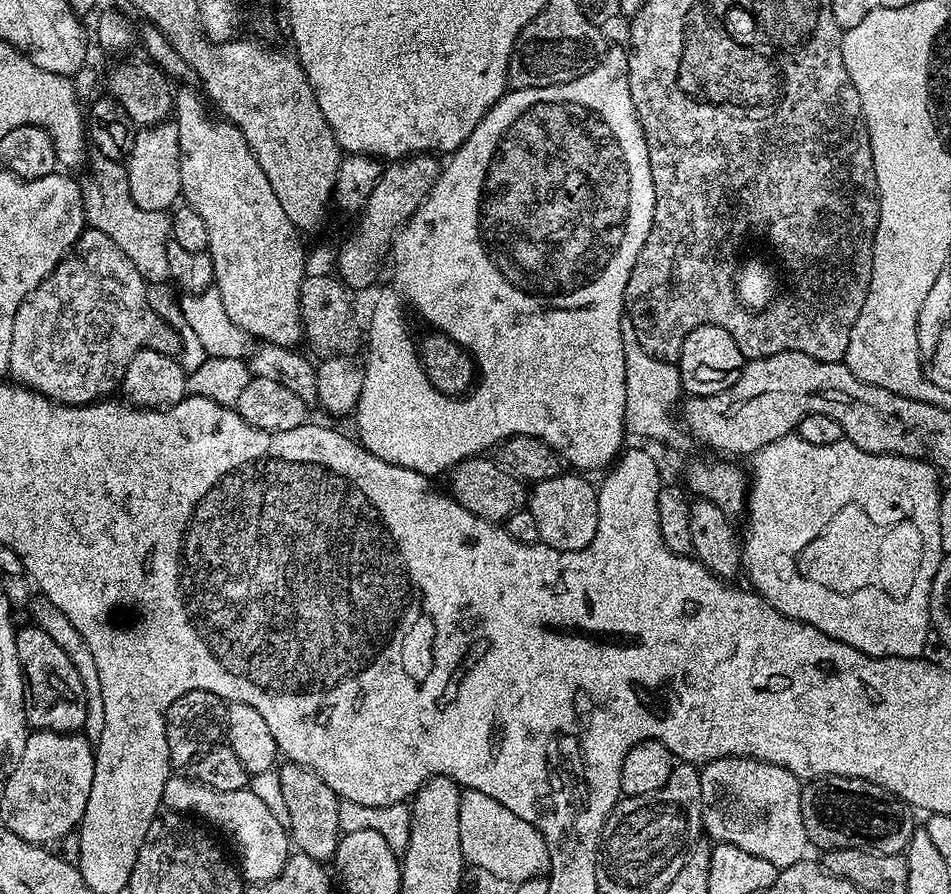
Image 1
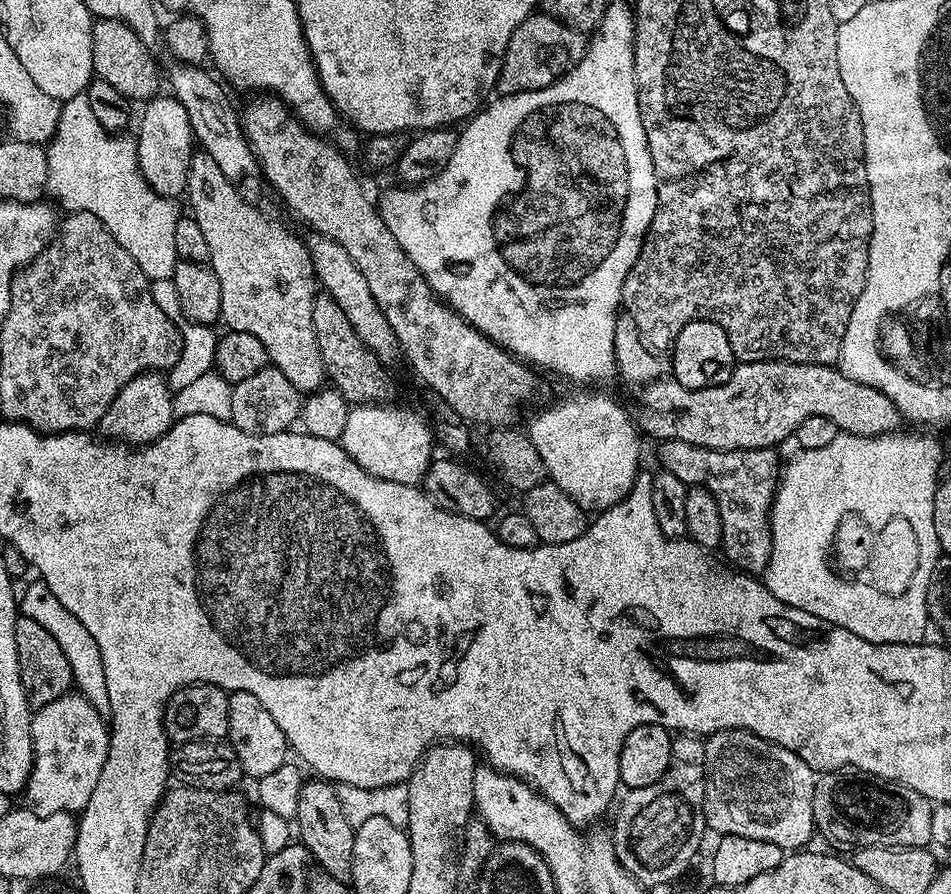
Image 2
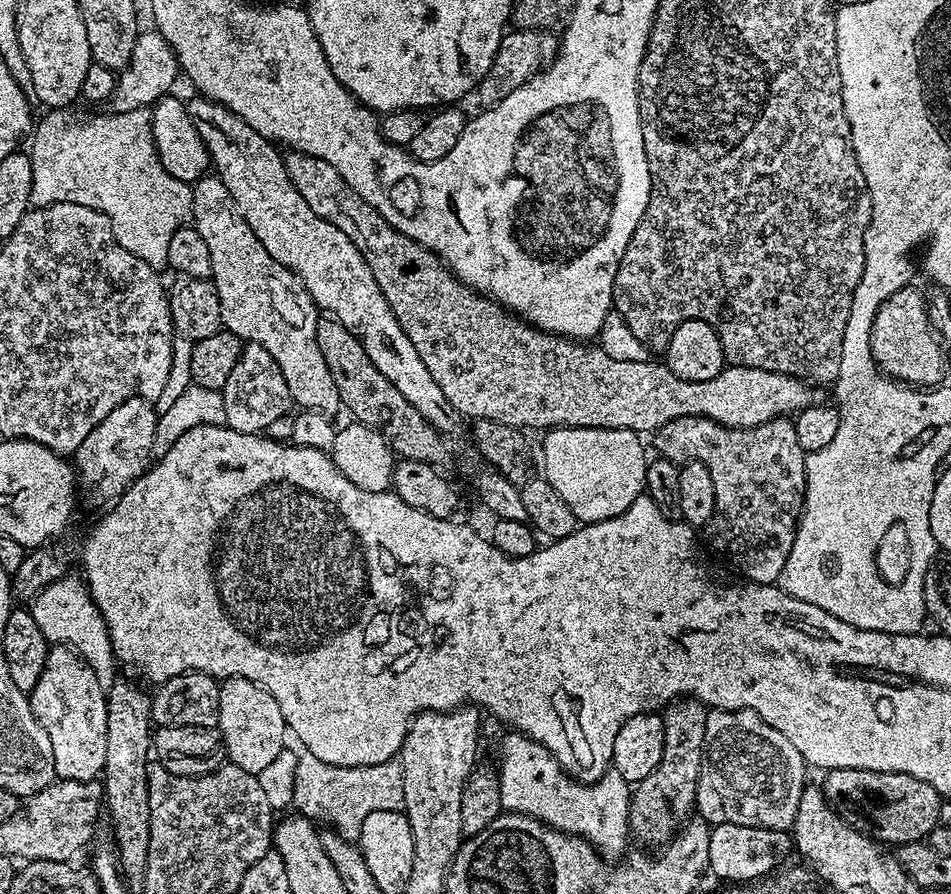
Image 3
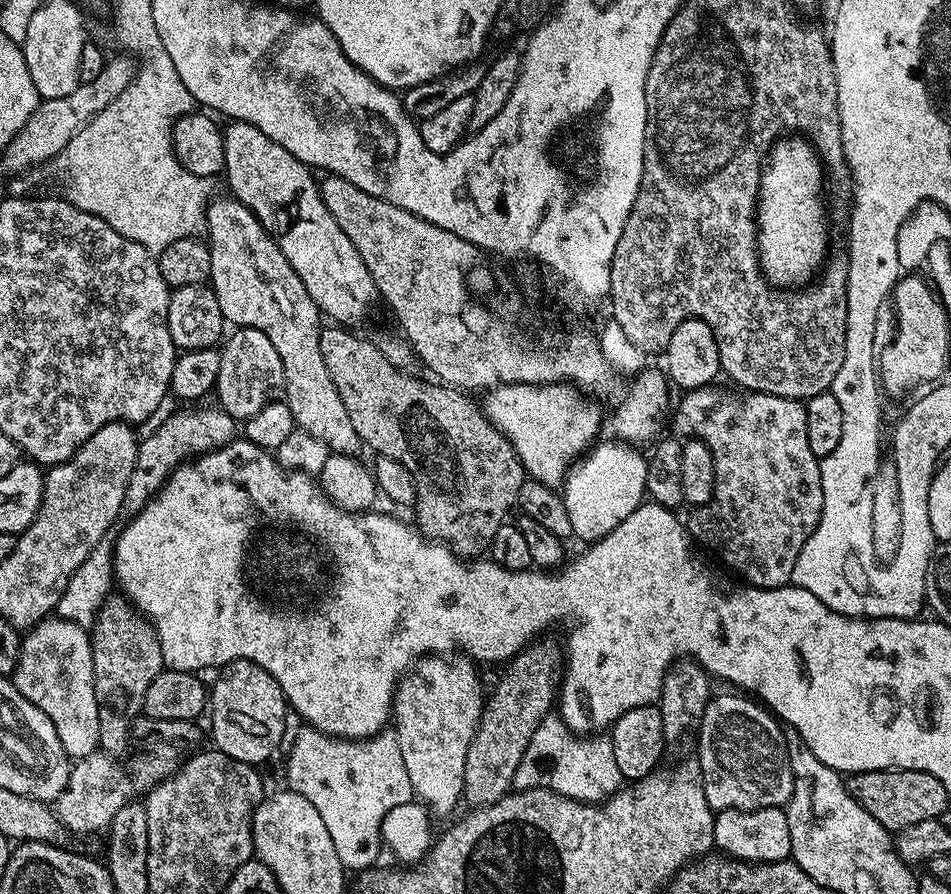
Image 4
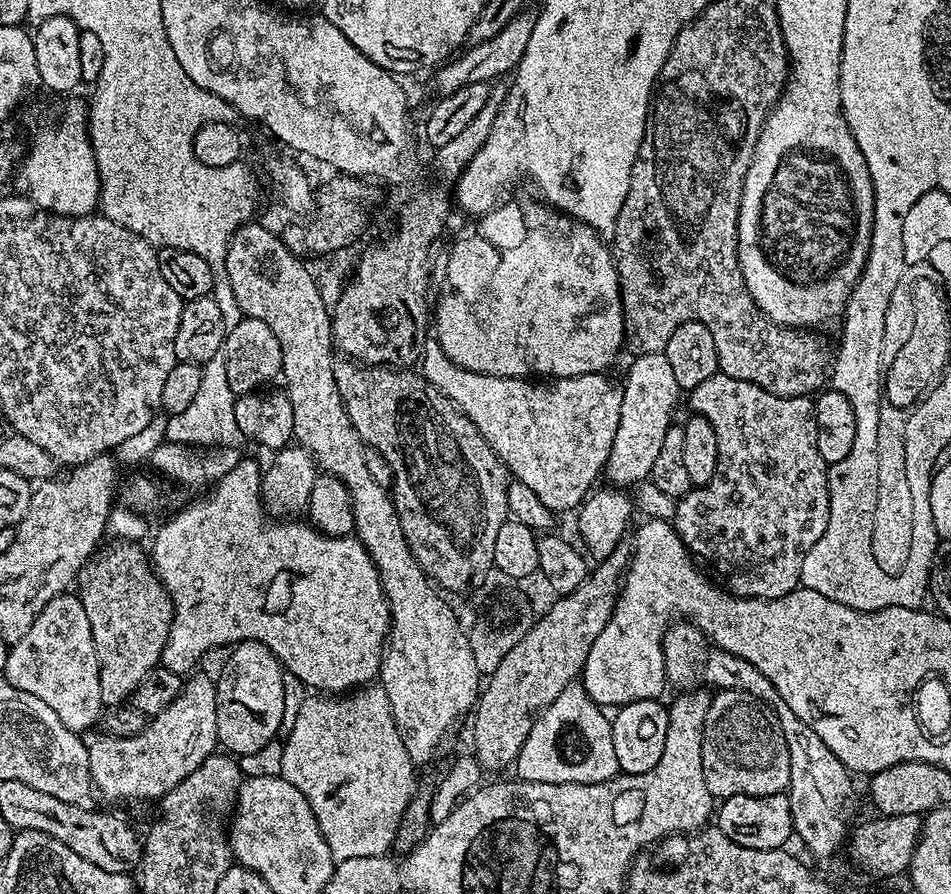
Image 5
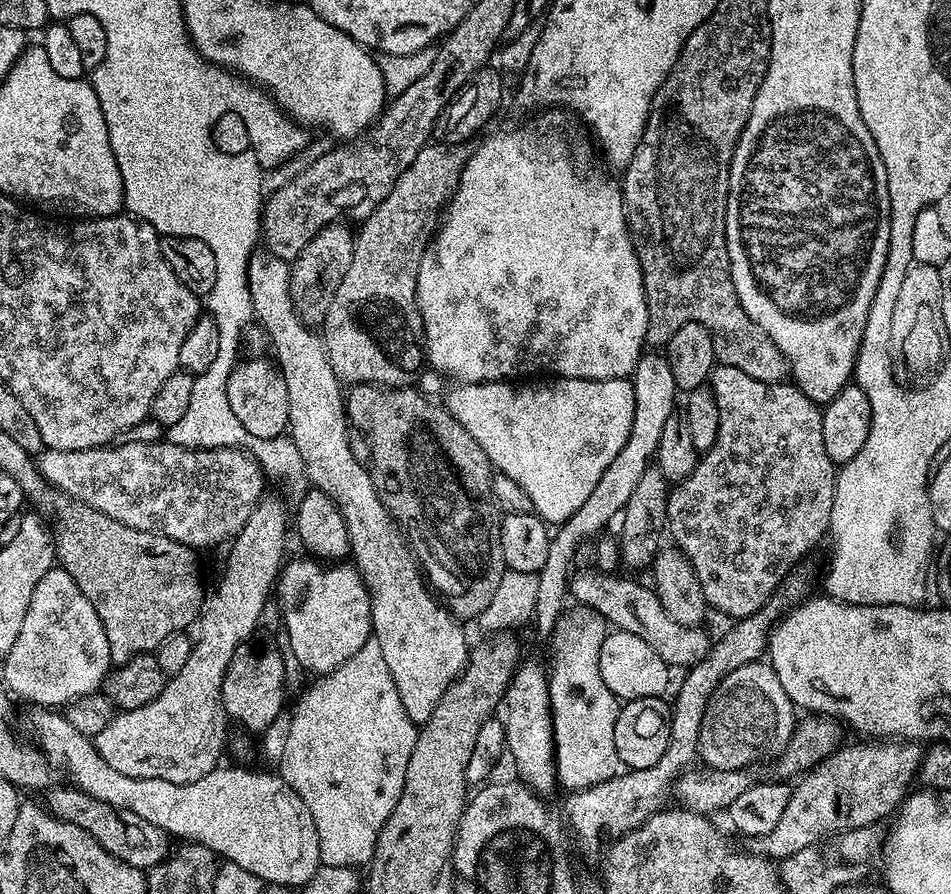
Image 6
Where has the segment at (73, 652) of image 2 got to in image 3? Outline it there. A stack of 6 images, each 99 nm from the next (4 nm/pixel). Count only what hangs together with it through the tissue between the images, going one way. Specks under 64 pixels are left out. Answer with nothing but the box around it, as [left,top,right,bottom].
[30,574,118,686]

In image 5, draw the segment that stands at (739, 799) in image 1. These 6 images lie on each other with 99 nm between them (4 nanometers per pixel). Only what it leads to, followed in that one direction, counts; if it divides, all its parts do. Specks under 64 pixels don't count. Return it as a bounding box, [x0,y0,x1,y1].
[702,690,790,800]

